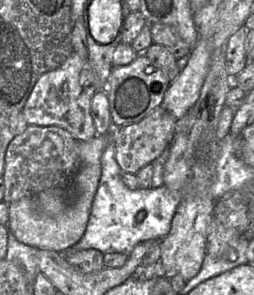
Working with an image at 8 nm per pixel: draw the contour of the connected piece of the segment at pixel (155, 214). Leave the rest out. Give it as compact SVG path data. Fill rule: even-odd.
M111 140L101 156L101 176L85 232L69 250L96 249L103 254L117 252L129 256L135 246L142 241L162 240L170 231L176 209L186 192L187 186L180 190L171 190L165 185L158 188L129 189L121 178L116 148ZM140 211L145 211L146 214L138 223L135 216Z

